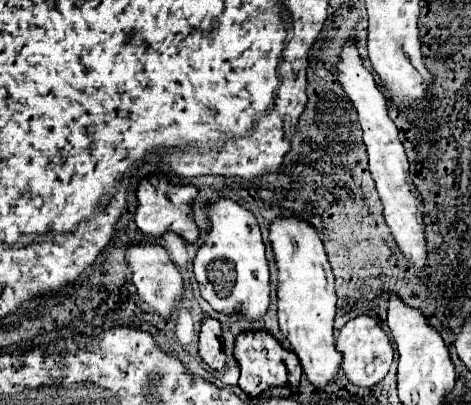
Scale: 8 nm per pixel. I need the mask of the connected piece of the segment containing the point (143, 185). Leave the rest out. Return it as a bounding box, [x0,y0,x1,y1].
[135,175,197,243]

